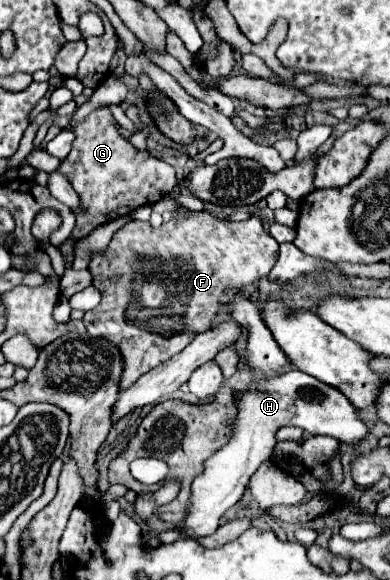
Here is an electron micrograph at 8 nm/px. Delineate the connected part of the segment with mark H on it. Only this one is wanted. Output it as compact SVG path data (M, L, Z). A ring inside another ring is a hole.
M291 370L265 380L265 386L249 386L237 398L237 416L231 422L233 432L229 444L207 458L203 474L193 480L191 498L185 508L185 518L179 522L179 530L183 530L189 538L209 536L217 530L219 518L227 508L241 500L251 476L257 472L261 462L271 458L271 452L277 444L275 432L281 426L299 426L309 434L335 436L339 442L349 446L359 444L367 436L367 426L357 416L353 404L337 388L329 388L309 374Z

